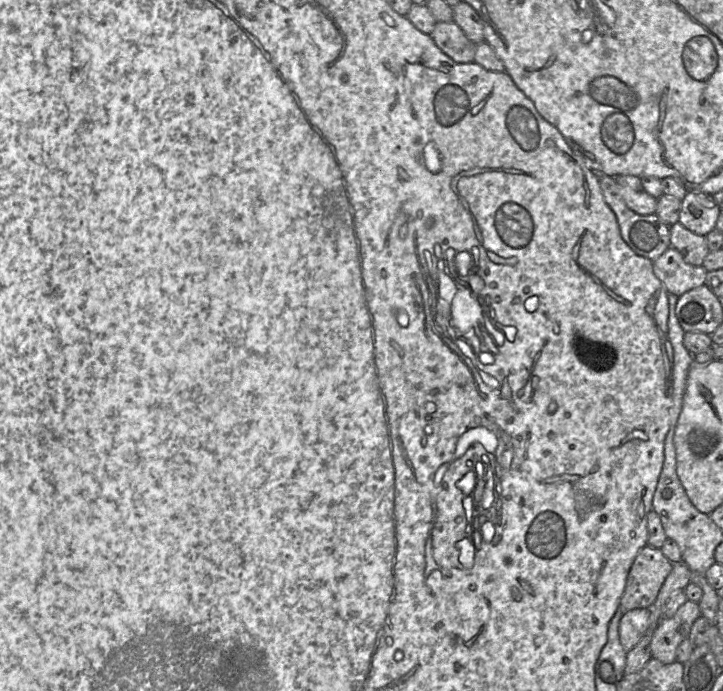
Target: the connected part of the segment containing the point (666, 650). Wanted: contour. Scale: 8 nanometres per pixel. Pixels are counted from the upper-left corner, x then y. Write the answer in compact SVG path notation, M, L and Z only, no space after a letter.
M688 599L672 617L664 617L652 635L652 658L664 664L675 662L678 645L689 637L694 621L700 616L702 615L698 603Z

